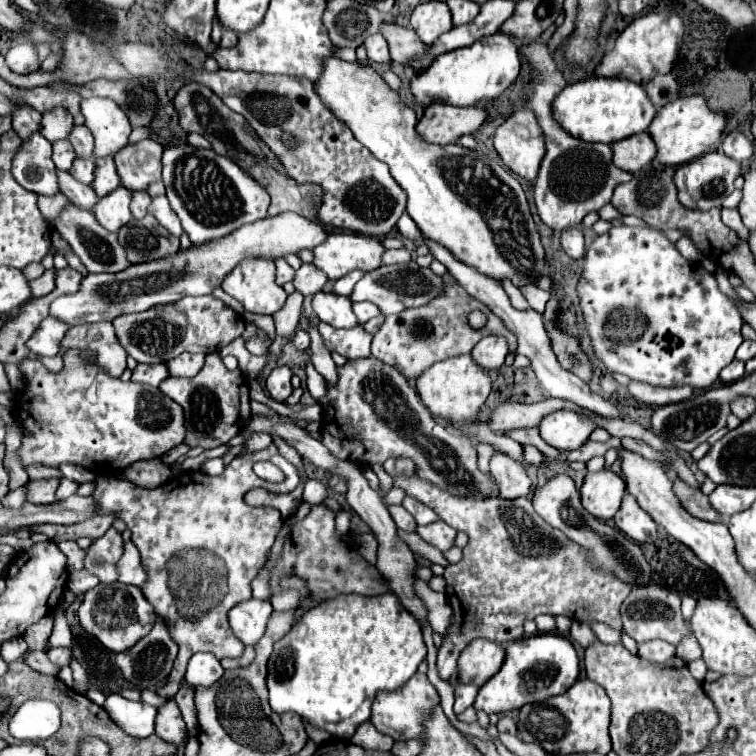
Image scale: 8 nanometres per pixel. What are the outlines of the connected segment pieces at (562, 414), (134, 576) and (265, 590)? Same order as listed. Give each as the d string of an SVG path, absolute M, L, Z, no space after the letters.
M560 409L542 419L540 435L552 447L560 451L572 451L582 447L596 427L598 425L590 417L570 409Z
M128 541L124 545L124 555L122 555L122 561L118 561L118 571L120 571L120 577L124 583L128 585L136 585L136 587L142 587L146 585L146 571L142 569L142 563L140 563L140 557L138 557L138 549L132 545L132 541Z
M262 569L251 583L252 596L257 599L269 599L270 597L270 571Z

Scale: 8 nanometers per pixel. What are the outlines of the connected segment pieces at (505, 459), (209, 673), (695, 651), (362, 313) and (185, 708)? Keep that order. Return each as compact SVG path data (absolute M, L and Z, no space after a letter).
M504 453L492 457L490 473L502 497L528 497L532 493L532 479L528 473Z
M196 653L188 661L188 669L186 669L184 679L192 687L198 687L198 685L210 687L222 677L222 673L224 673L224 669L212 653Z
M686 623L686 627L688 627L688 631L690 631L690 633L680 641L676 655L678 655L678 657L682 657L686 663L690 663L690 661L694 661L694 659L698 659L698 657L702 655L702 649L700 649L698 641L694 639L692 625L690 625L690 623Z
M370 301L354 303L354 313L356 313L356 317L358 317L358 321L360 321L360 323L366 323L368 319L382 315L382 311L380 311L374 303L370 303Z
M182 685L176 693L176 703L180 707L180 711L184 713L184 721L188 725L188 733L196 735L198 733L198 725L196 725L196 705L194 705L194 689L188 685Z

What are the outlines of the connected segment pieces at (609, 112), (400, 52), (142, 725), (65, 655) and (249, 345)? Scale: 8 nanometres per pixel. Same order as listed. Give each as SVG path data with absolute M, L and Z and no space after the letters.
M590 77L572 85L566 85L552 103L552 113L558 123L574 137L590 143L616 143L624 137L642 133L656 117L654 103L650 101L644 85L628 79Z
M382 23L382 35L386 37L386 41L390 45L392 61L410 65L414 71L424 71L430 65L430 61L432 61L430 49L420 41L420 37L414 33L414 29L398 27L392 23L390 25Z
M116 693L106 697L104 709L112 717L112 721L122 727L132 737L150 737L154 733L156 707L144 705L142 701L128 701Z
M58 647L58 649L50 649L50 651L48 651L48 659L54 661L56 665L60 665L60 667L62 667L62 665L68 665L70 655L72 655L72 651L66 649L66 647Z
M250 337L246 341L246 349L252 353L252 355L266 355L268 353L268 347L270 347L270 337Z

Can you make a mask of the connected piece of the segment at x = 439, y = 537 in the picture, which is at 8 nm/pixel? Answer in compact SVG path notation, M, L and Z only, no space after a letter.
M436 521L436 523L430 523L430 525L424 525L424 527L418 527L416 529L418 535L434 545L436 549L440 549L442 553L446 553L450 547L454 547L454 539L456 539L456 529L450 529L450 525L446 525L444 521Z

